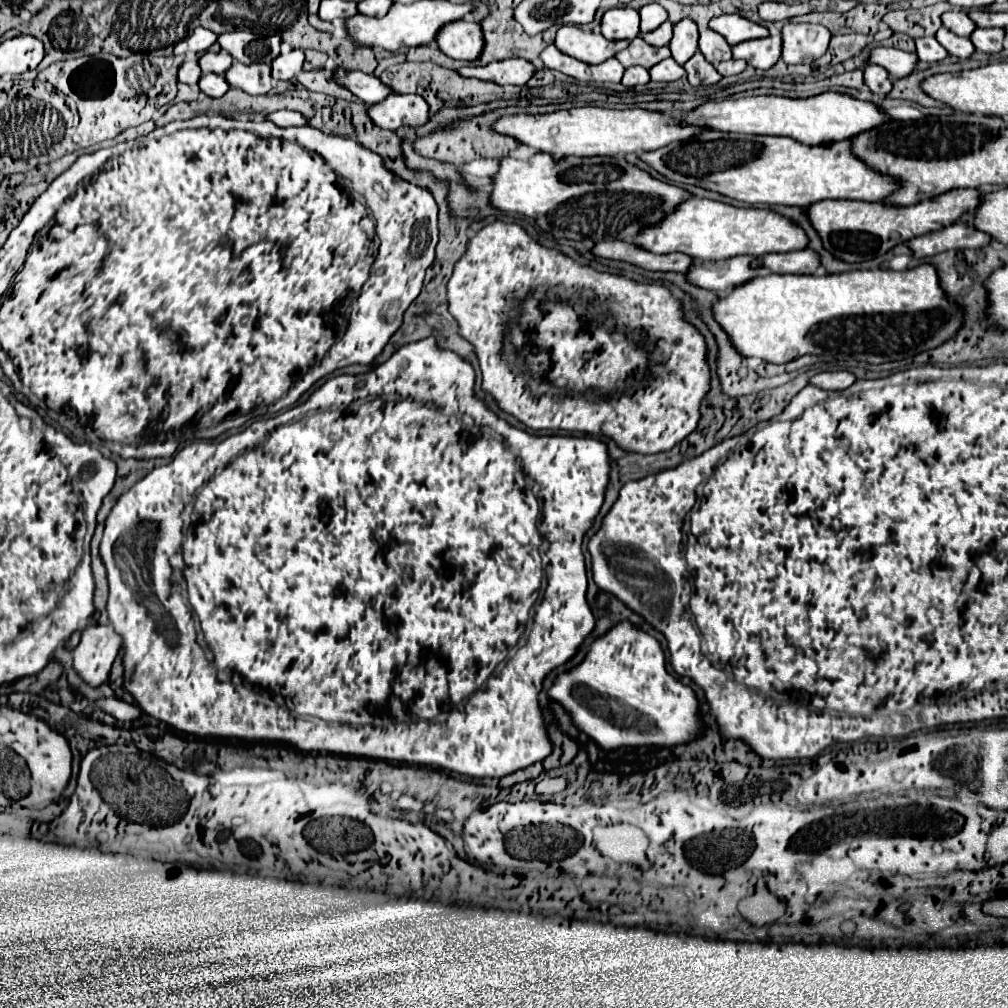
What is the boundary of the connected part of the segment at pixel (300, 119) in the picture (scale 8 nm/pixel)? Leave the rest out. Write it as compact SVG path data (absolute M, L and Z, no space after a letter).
M276 111L276 113L270 113L266 119L276 123L278 127L300 127L300 125L306 125L306 117L302 113L296 113L296 111Z

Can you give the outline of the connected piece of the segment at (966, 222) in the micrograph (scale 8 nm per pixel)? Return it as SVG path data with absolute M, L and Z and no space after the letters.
M966 215L950 227L910 239L908 247L916 257L932 257L948 249L978 249L990 243L992 239L984 231L976 231L976 227L970 223L970 217Z

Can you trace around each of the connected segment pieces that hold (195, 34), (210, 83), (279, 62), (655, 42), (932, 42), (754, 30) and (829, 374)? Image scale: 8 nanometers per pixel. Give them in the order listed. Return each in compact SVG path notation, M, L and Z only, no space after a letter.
M196 27L192 31L190 37L186 37L184 41L180 41L176 47L174 47L174 55L182 55L182 53L204 53L208 51L210 45L214 45L218 39L216 33L212 33L210 29L204 29L204 27Z
M202 75L198 85L200 85L202 93L206 93L208 97L222 97L230 89L224 75Z
M294 49L286 55L278 55L276 61L272 61L272 77L274 79L282 79L282 81L290 81L304 65L304 51Z
M670 21L662 23L662 25L660 25L658 29L654 29L652 33L644 33L642 39L644 39L646 43L650 43L652 47L664 47L664 45L668 45L670 39L672 39L672 23L670 23Z
M922 37L916 41L916 53L920 61L926 63L938 63L948 57L948 51L936 41L936 37Z
M720 15L714 17L710 21L710 27L720 33L730 47L742 43L742 41L750 41L750 39L762 39L768 37L768 29L764 25L752 23L750 19L742 17L742 15Z
M826 371L826 373L818 373L810 379L812 385L816 385L820 389L828 389L828 391L844 391L854 381L856 381L856 377L850 371Z

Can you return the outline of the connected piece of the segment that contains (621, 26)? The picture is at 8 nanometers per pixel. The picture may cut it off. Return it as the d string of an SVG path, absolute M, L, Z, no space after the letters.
M616 7L608 9L602 17L602 35L606 39L618 41L618 39L634 39L638 35L640 15L632 7Z

